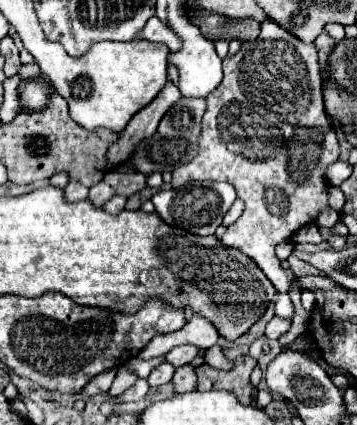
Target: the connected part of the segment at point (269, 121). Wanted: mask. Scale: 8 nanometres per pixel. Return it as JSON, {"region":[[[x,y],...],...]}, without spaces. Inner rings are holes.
{"region":[[[268,20],[262,22],[260,36],[254,42],[244,42],[234,56],[224,58],[224,80],[212,94],[206,96],[206,102],[208,110],[202,118],[200,152],[196,160],[174,170],[172,188],[184,188],[193,181],[203,180],[232,184],[246,208],[236,224],[228,226],[222,238],[224,246],[250,256],[278,292],[288,292],[296,276],[282,268],[274,248],[296,234],[302,226],[316,222],[320,208],[328,206],[324,174],[326,168],[338,160],[340,146],[336,130],[330,126],[324,112],[322,74],[314,44],[300,44],[296,36],[284,32],[278,24]]]}

